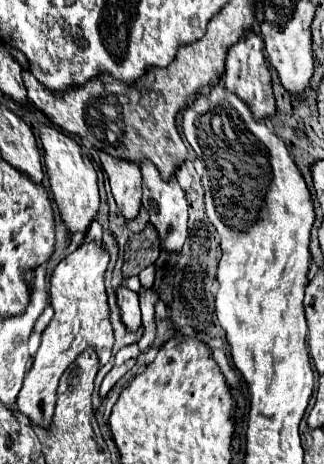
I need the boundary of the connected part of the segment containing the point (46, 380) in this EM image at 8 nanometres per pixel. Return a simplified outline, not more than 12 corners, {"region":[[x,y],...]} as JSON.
{"region":[[84,241],[50,277],[54,317],[16,401],[52,421],[60,375],[86,347],[100,365],[114,331],[110,255]]}

